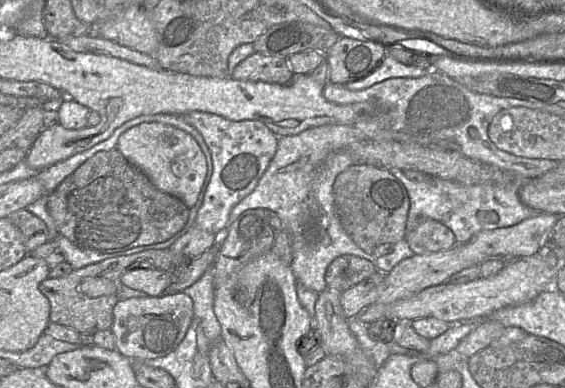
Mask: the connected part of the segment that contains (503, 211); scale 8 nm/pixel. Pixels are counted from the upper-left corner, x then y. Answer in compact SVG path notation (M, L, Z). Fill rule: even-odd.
M404 174L402 175L402 180L400 180L400 182L403 184L403 186L405 187L405 189L407 190L409 199L410 199L410 208L409 208L409 213L408 213L408 219L407 219L407 224L406 224L406 233L411 232L412 230L415 229L415 227L418 225L419 222L421 222L424 219L433 219L435 221L438 221L442 224L444 224L446 227L448 227L454 234L455 239L456 239L456 244L465 244L467 243L470 238L476 234L479 233L481 231L484 230L495 230L495 229L499 229L499 228L506 228L506 227L510 227L513 225L516 225L518 223L520 223L521 221L531 218L533 216L535 216L537 213L544 213L544 212L537 212L534 209L531 209L525 205L523 205L521 203L521 201L519 200L518 194L516 192L515 189L505 189L504 187L499 187L496 185L492 185L492 184L478 184L478 185L464 185L458 182L454 182L454 181L449 181L449 180L444 180L438 177L429 177L424 181L421 182L413 182L410 179L408 179ZM478 211L484 211L484 212L495 212L498 215L498 221L494 222L494 223L486 223L486 222L481 222L477 219L477 212Z

